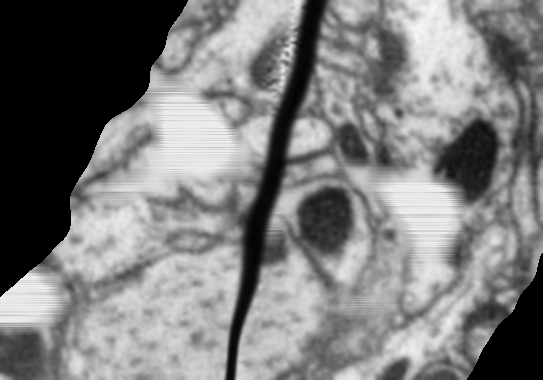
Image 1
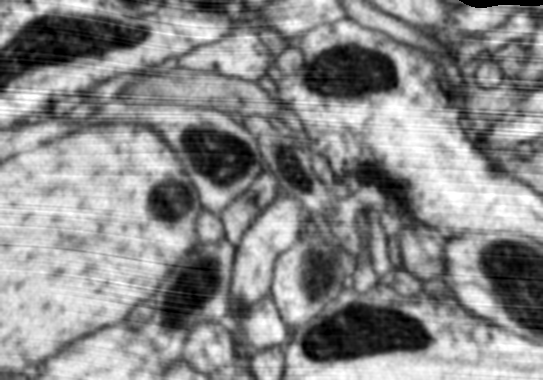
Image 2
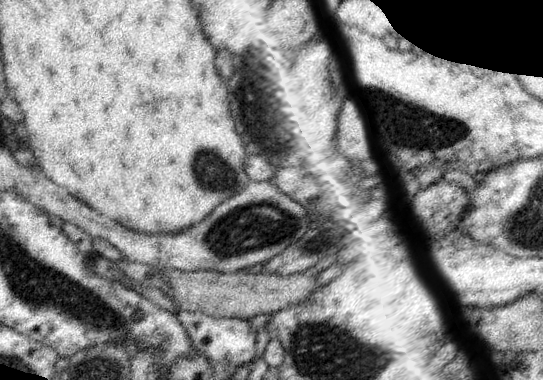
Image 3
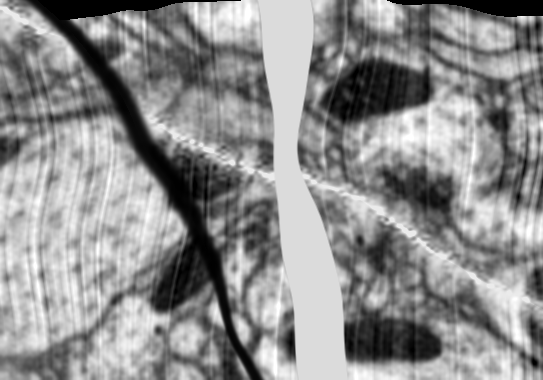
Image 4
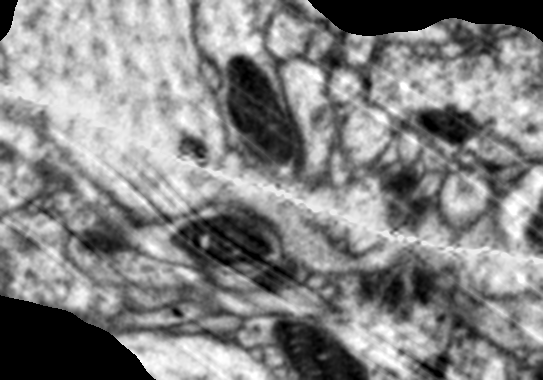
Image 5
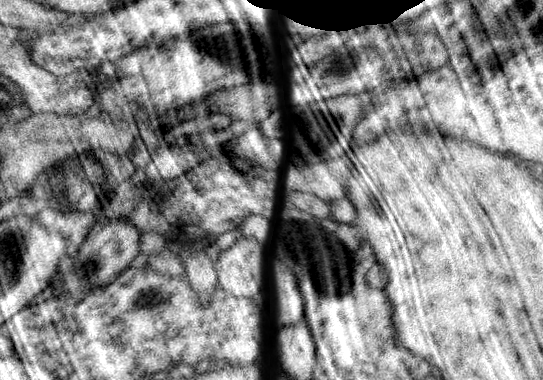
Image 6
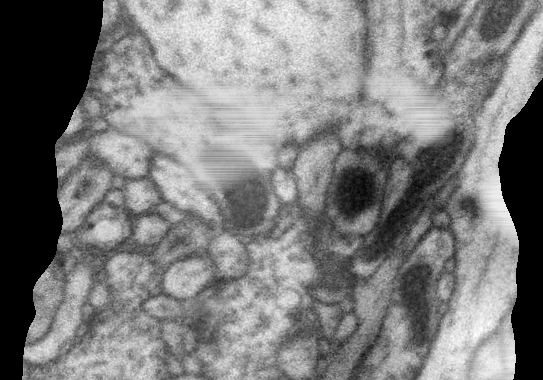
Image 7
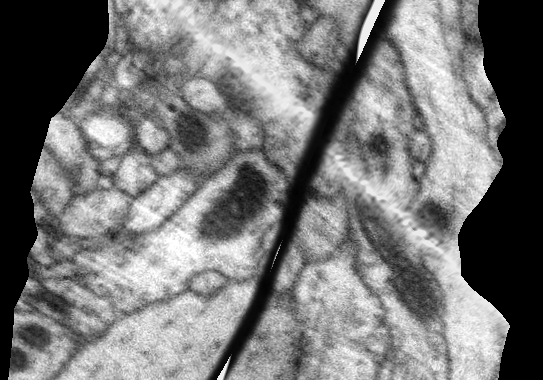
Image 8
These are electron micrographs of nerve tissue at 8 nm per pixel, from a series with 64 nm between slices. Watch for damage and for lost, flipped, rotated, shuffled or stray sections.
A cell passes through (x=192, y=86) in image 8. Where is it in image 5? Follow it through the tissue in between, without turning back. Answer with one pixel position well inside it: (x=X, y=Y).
(x=365, y=131)

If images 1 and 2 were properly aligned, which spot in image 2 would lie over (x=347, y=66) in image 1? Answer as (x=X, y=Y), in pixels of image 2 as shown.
(x=361, y=219)

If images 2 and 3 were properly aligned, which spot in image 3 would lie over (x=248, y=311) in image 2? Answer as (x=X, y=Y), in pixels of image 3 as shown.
(x=316, y=81)

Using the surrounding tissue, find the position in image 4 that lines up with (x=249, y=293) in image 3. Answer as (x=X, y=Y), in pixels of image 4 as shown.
(x=241, y=122)

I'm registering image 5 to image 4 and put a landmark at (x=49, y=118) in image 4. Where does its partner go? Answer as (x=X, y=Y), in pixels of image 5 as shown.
(x=52, y=162)

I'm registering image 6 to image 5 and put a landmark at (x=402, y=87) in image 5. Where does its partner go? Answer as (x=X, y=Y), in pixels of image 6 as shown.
(x=225, y=324)

